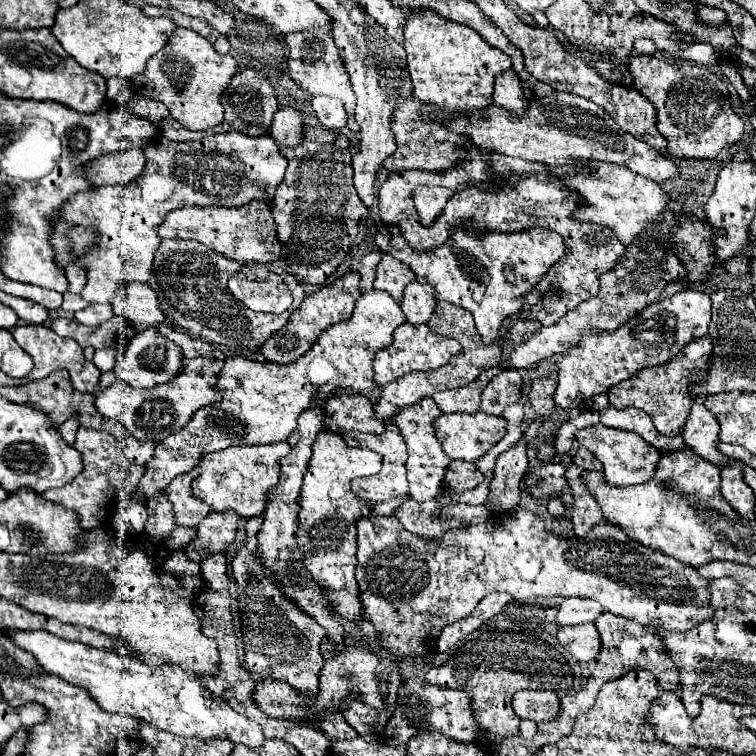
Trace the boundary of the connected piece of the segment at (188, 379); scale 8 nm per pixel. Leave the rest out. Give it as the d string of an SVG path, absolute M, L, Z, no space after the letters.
M163 322L163 338L175 342L183 352L183 368L171 382L159 384L149 390L131 388L123 382L115 382L111 388L105 388L95 398L95 408L99 410L99 414L121 422L137 440L161 442L167 436L185 428L193 412L197 412L203 406L221 402L221 392L217 390L217 378L227 356L217 346L203 340L195 340L189 334L183 334L181 330L173 330L165 322Z

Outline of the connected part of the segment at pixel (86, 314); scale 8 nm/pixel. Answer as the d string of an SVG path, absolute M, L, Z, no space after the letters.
M91 304L85 310L79 310L75 314L75 320L85 326L99 326L99 324L111 320L113 316L115 316L115 312L113 312L111 304Z

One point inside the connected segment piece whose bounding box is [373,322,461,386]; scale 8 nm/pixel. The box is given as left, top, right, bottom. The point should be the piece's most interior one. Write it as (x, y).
(414, 349)

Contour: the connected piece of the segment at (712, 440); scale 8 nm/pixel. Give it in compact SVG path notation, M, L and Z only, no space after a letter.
M699 400L695 408L691 408L691 416L687 418L681 438L685 442L685 448L693 450L697 456L711 462L717 468L725 468L727 464L735 462L719 450L719 422L705 408L703 400Z

